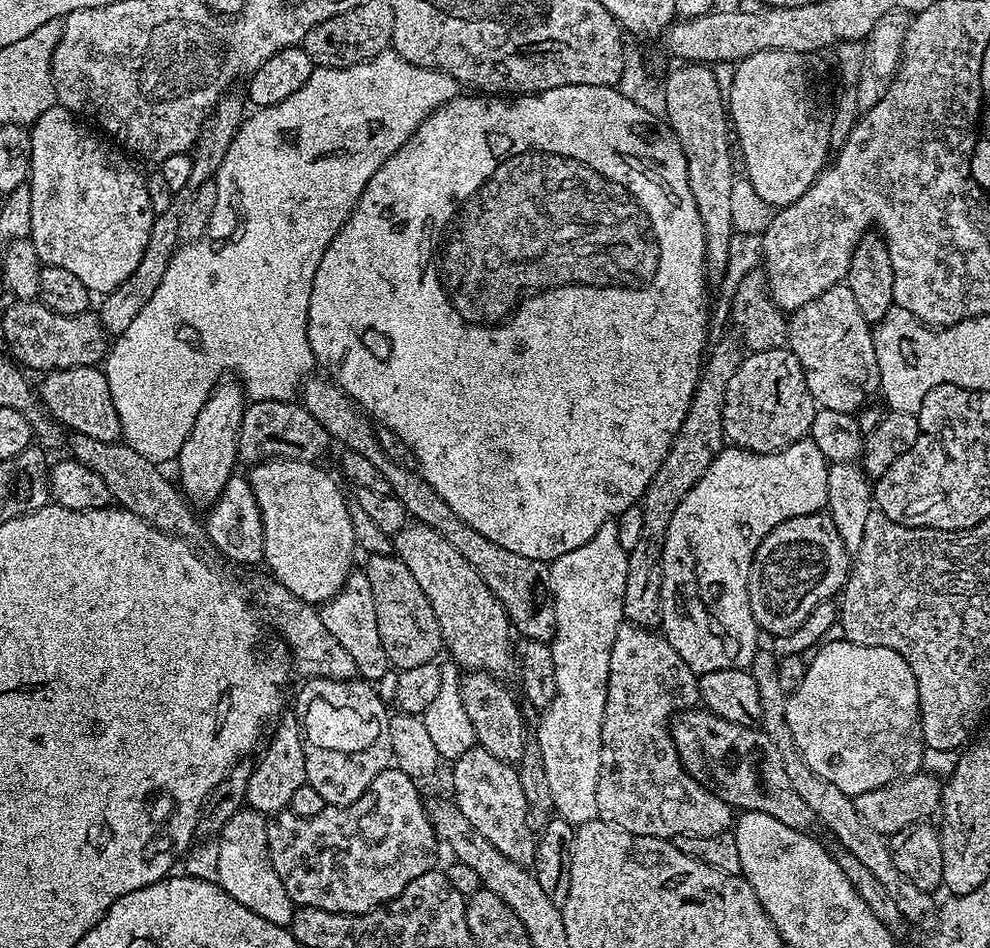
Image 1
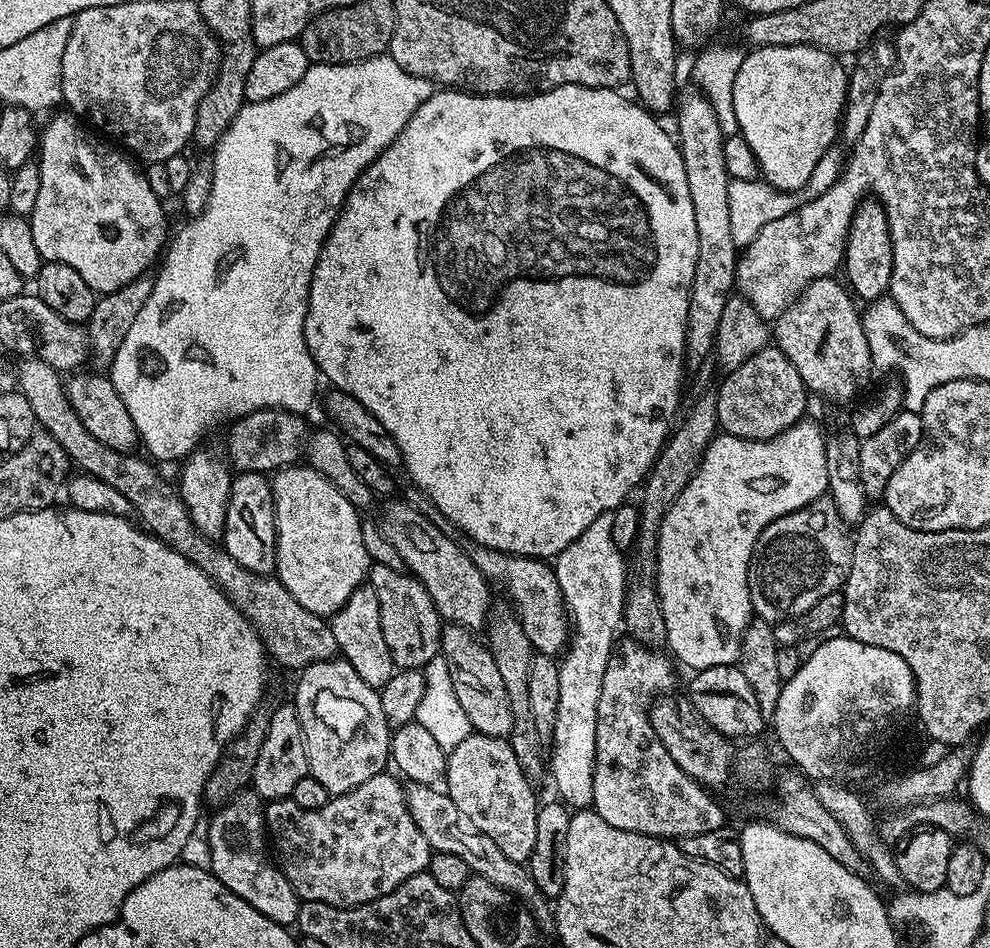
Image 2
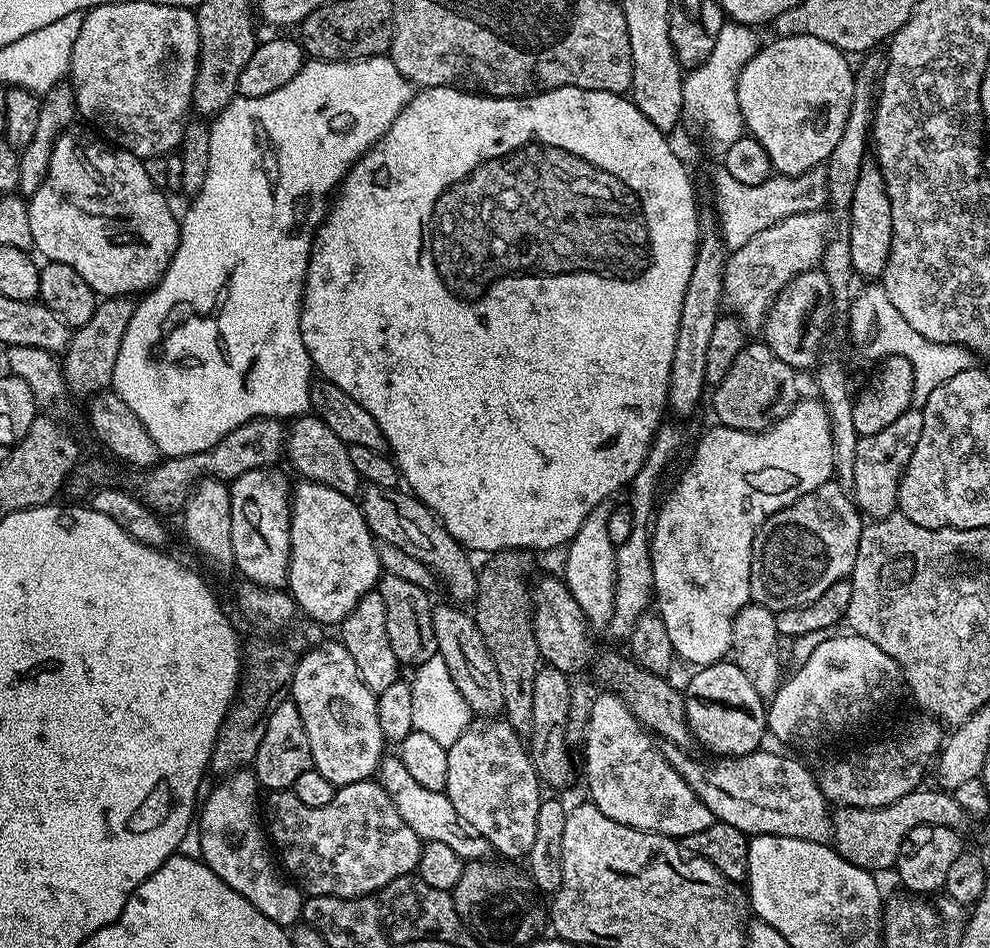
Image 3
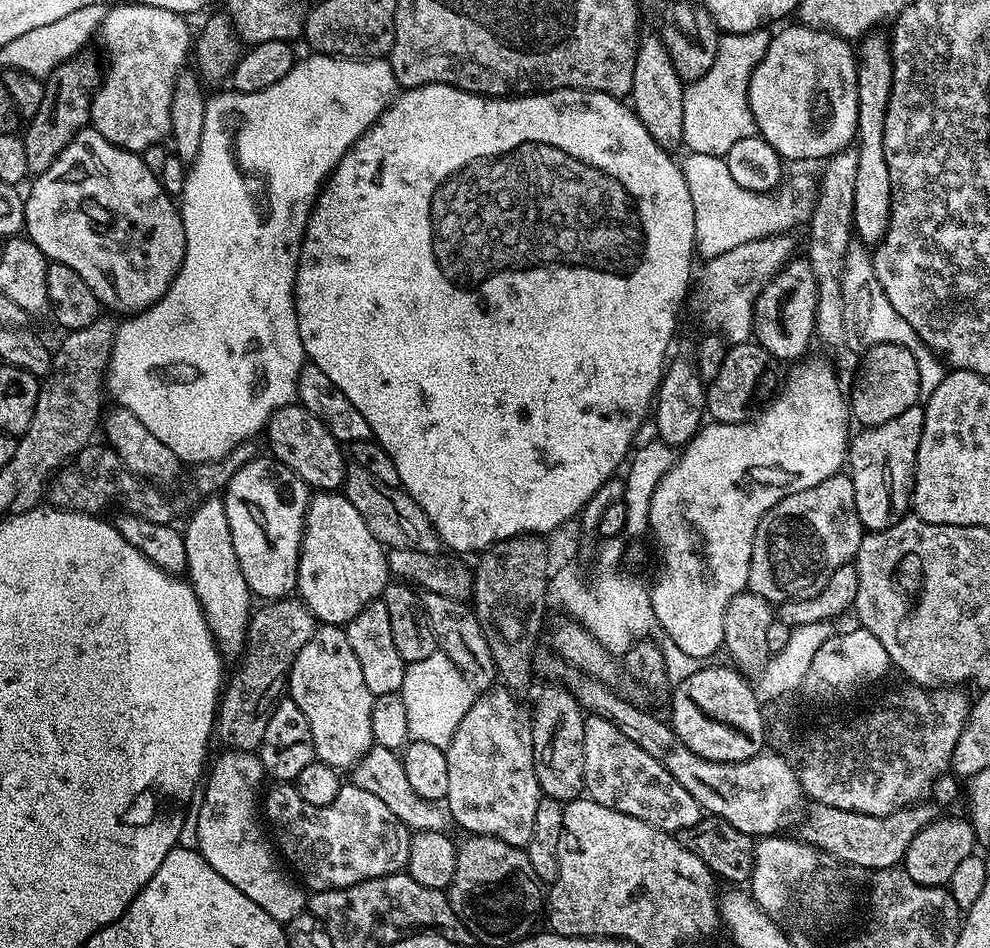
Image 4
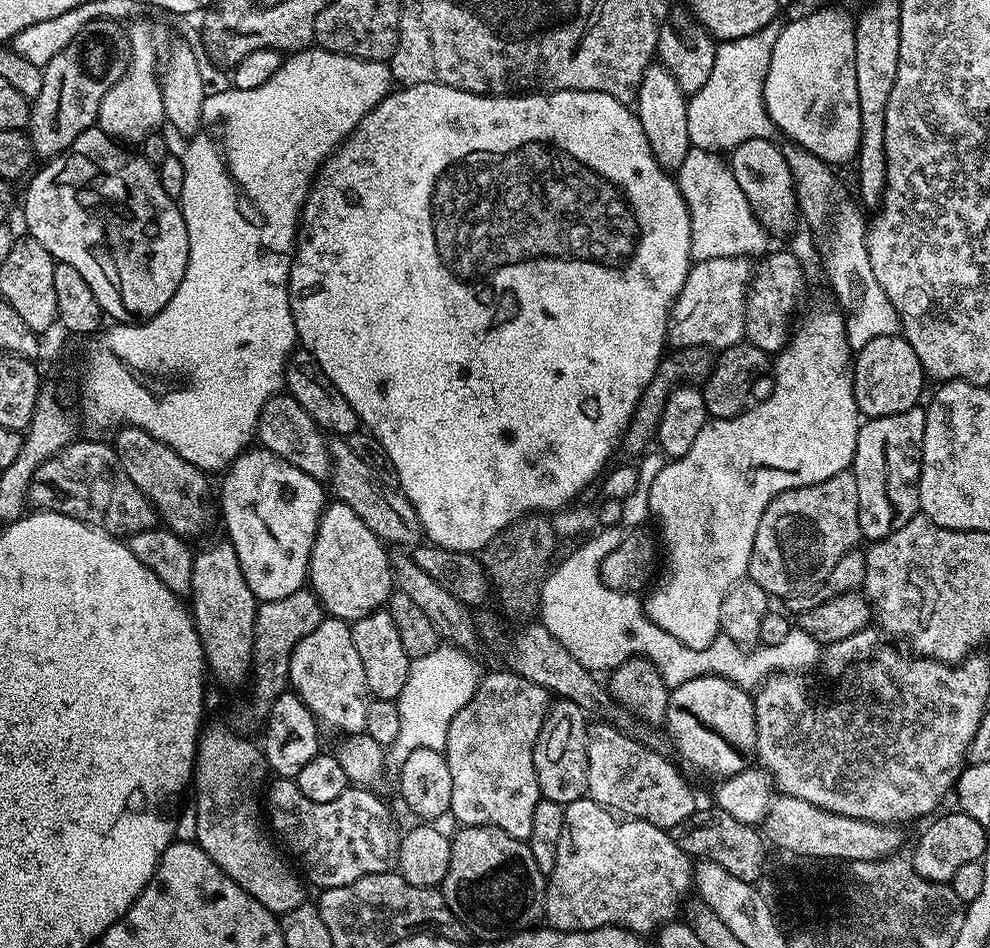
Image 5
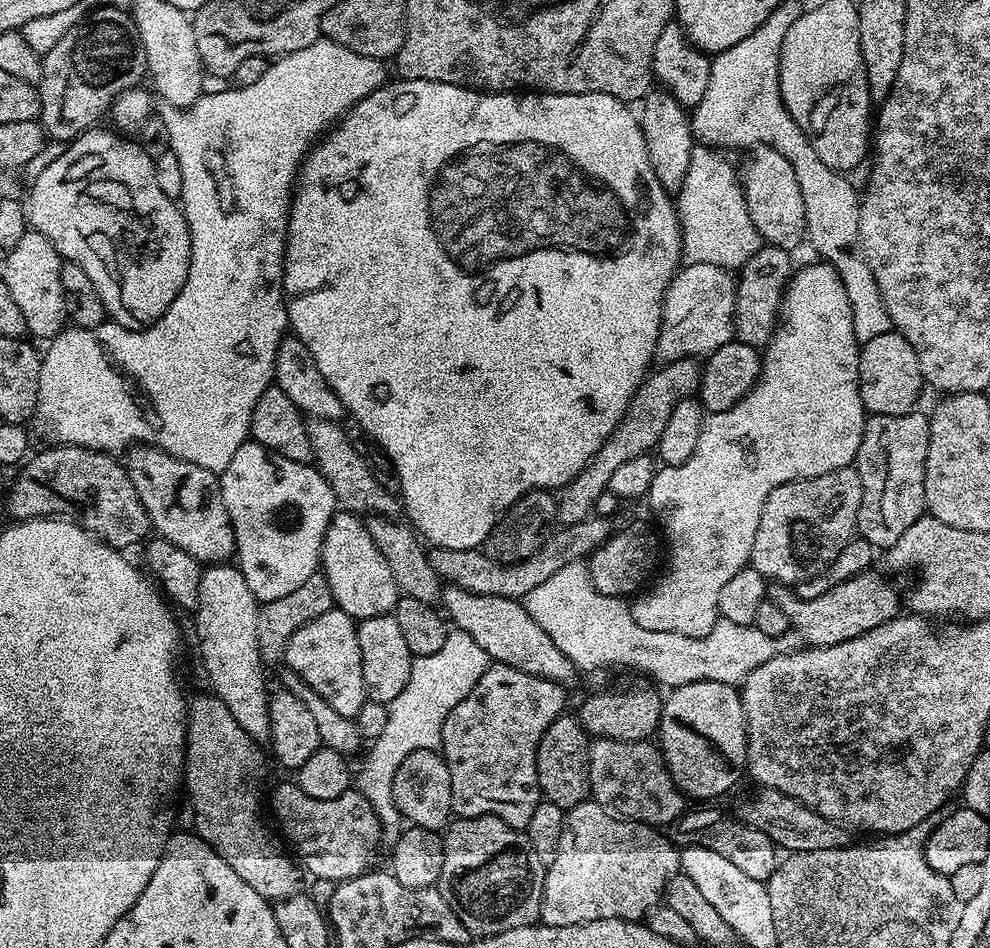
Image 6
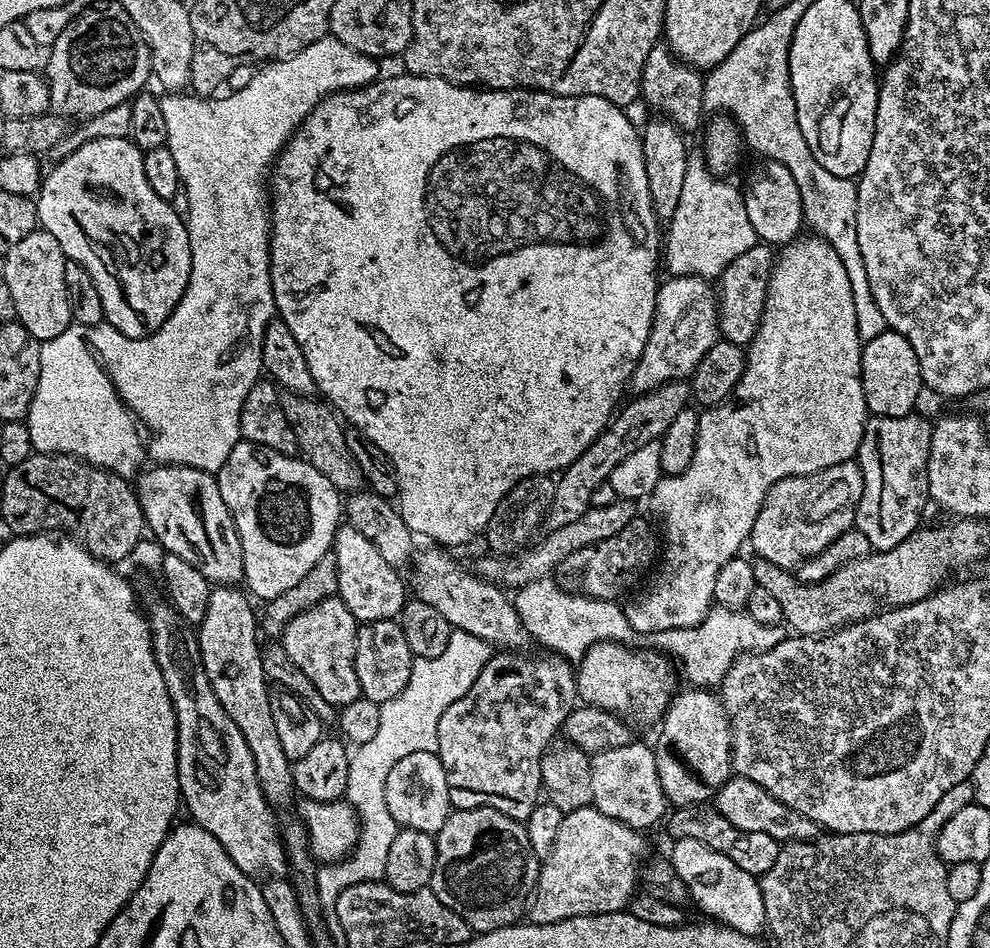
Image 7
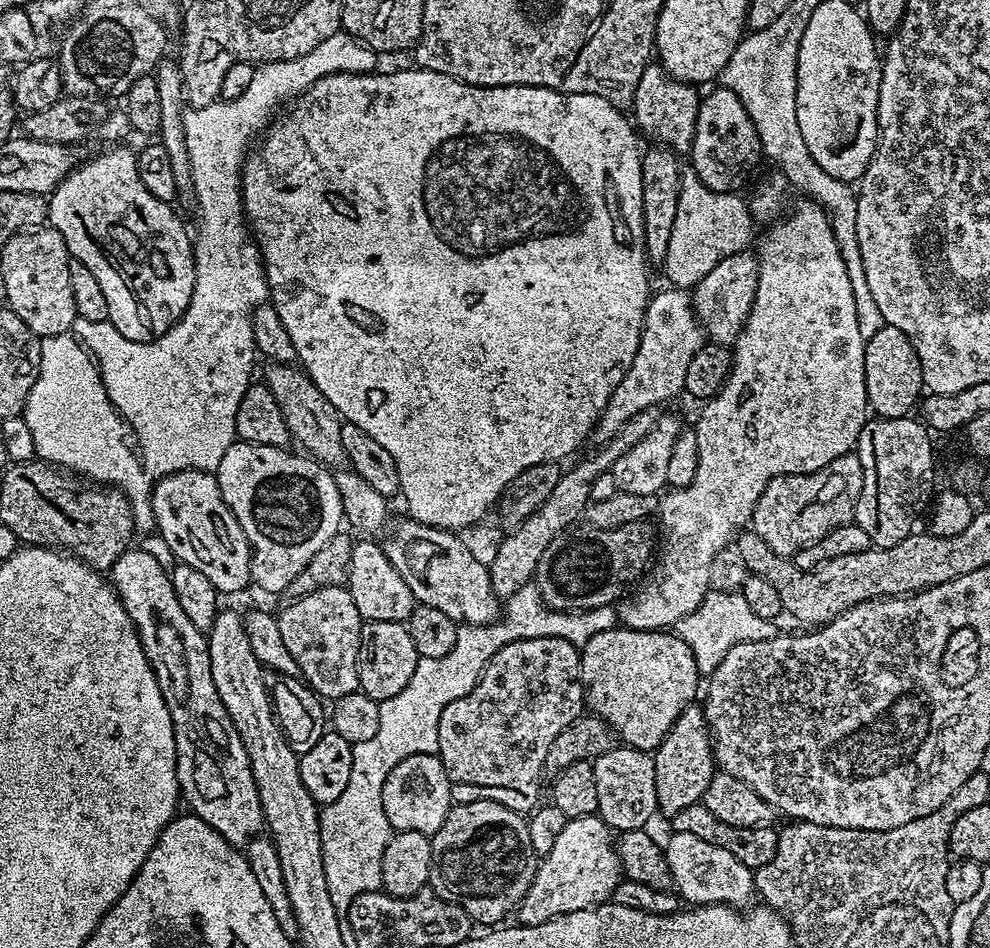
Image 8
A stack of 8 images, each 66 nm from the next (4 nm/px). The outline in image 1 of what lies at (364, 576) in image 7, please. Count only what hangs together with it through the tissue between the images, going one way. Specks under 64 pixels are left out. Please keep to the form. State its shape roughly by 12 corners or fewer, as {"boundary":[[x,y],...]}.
{"boundary":[[316,462],[247,473],[263,563],[290,594],[334,598],[358,552],[349,501]]}

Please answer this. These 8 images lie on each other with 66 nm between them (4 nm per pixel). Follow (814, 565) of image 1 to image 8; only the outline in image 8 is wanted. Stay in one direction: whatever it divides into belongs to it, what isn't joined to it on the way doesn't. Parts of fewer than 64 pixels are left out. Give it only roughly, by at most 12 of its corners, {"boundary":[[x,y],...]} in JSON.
{"boundary":[[855,454],[774,478],[751,531],[779,556],[853,523]]}

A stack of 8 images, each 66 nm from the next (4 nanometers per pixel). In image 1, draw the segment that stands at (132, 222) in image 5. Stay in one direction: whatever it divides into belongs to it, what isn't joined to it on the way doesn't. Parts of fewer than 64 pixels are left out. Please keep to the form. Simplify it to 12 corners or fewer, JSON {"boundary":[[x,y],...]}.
{"boundary":[[59,106],[30,125],[30,239],[89,292],[150,238],[145,177]]}

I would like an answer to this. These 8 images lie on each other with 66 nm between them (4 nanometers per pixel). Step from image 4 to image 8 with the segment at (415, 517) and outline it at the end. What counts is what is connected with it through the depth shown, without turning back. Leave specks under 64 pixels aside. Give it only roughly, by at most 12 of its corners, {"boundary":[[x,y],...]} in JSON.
{"boundary":[[267,365],[262,376],[288,435],[311,459],[346,461],[342,420],[308,373]]}

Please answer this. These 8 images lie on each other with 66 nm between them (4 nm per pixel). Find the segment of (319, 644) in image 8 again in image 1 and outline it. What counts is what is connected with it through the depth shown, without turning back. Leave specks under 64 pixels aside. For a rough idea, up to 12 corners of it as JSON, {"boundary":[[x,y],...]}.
{"boundary":[[305,679],[306,778],[349,804],[393,763],[385,697]]}

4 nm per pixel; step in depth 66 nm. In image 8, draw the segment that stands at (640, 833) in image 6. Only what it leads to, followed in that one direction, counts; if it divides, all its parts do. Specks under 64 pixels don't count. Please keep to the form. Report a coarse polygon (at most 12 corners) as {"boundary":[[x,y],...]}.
{"boundary":[[568,819],[514,916],[538,926],[607,904],[613,829]]}

